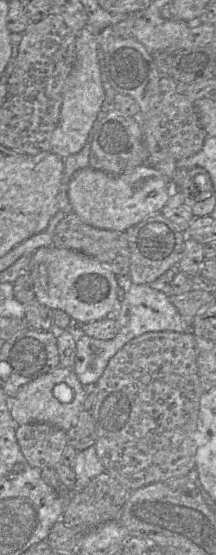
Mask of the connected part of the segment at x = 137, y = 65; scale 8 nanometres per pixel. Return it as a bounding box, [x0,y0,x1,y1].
[97,26,161,113]

